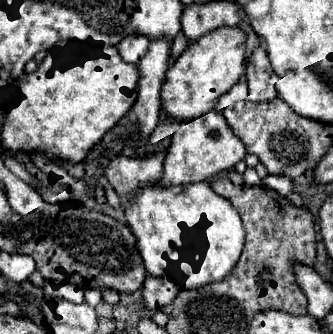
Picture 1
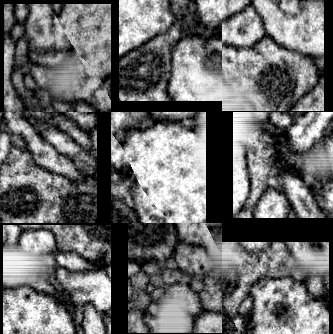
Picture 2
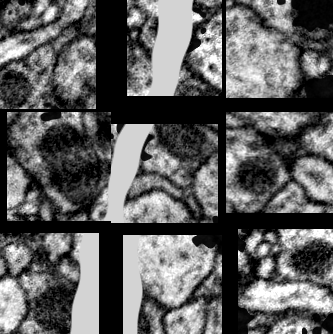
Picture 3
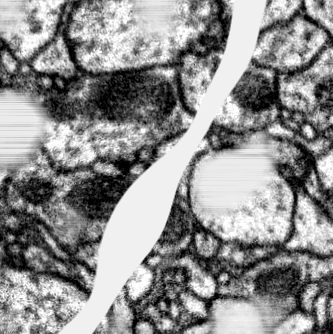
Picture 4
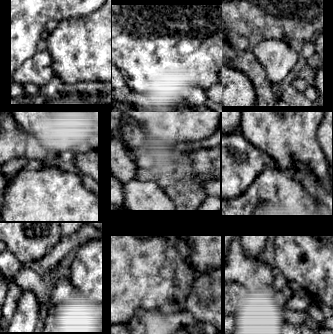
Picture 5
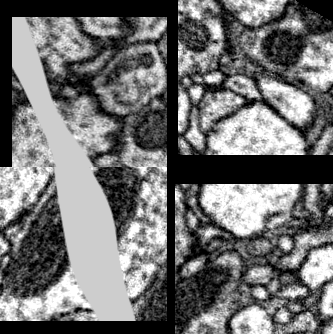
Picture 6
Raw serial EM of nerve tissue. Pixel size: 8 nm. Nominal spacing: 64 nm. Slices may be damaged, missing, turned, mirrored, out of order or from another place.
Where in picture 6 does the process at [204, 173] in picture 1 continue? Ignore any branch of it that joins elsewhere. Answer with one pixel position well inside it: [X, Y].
[157, 139]

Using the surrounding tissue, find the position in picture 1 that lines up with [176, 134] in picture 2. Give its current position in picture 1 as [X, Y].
[197, 194]

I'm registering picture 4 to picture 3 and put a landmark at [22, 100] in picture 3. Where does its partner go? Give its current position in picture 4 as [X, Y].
[46, 185]

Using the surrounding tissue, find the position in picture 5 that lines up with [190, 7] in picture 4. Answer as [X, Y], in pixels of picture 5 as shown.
[154, 267]

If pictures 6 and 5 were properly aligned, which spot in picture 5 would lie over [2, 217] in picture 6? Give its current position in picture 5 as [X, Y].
[62, 58]

